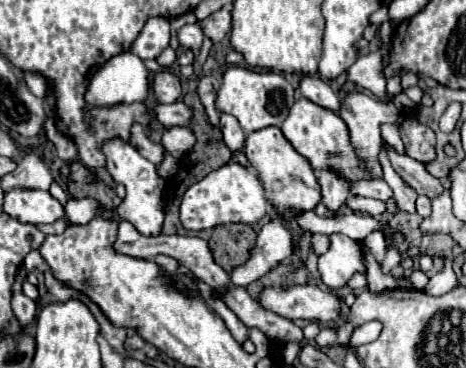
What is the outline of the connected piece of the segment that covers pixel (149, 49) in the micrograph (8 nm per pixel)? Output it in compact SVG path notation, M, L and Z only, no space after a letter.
M153 17L145 23L131 51L141 59L155 59L165 47L169 47L169 19Z

